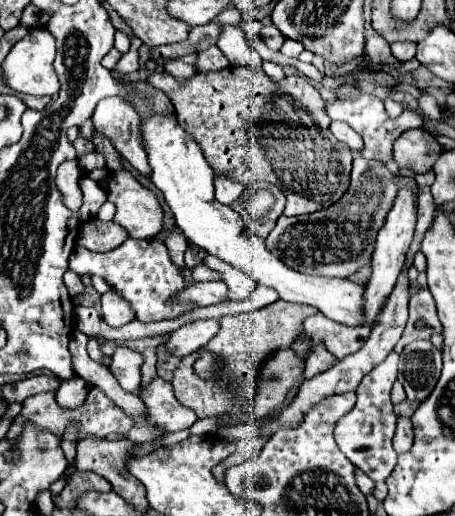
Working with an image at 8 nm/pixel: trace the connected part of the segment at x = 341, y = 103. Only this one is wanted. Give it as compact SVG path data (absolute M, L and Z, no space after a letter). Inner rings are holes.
M354 83L342 84L336 90L336 98L332 102L328 102L324 106L326 114L330 116L330 120L344 120L346 124L350 124L362 138L364 138L364 152L362 156L366 158L376 158L380 162L386 162L392 158L392 142L408 128L420 128L422 122L418 116L414 116L410 110L404 108L404 112L398 118L388 118L382 100L376 100L374 94L360 94L359 89Z

